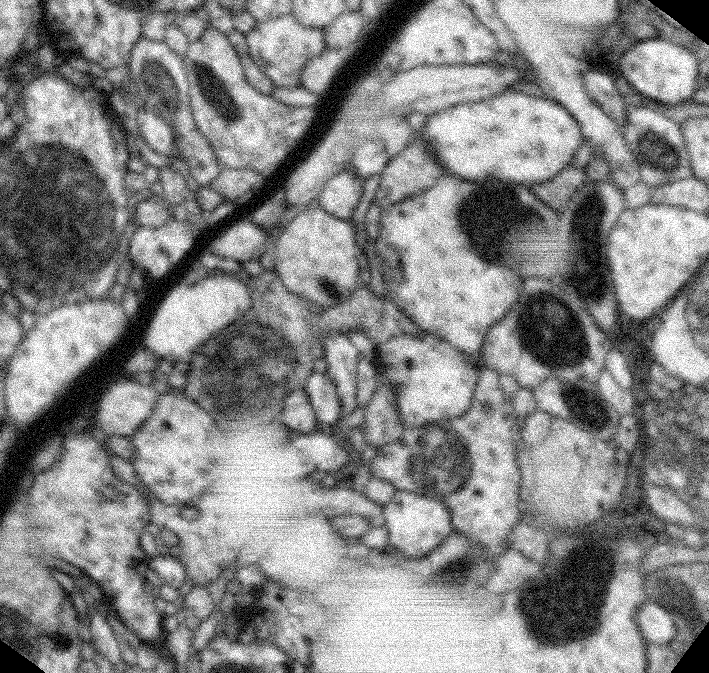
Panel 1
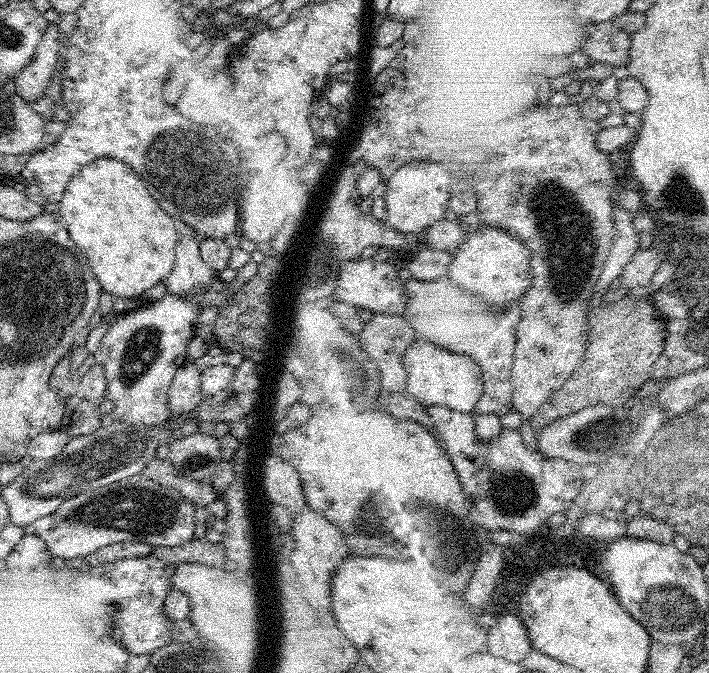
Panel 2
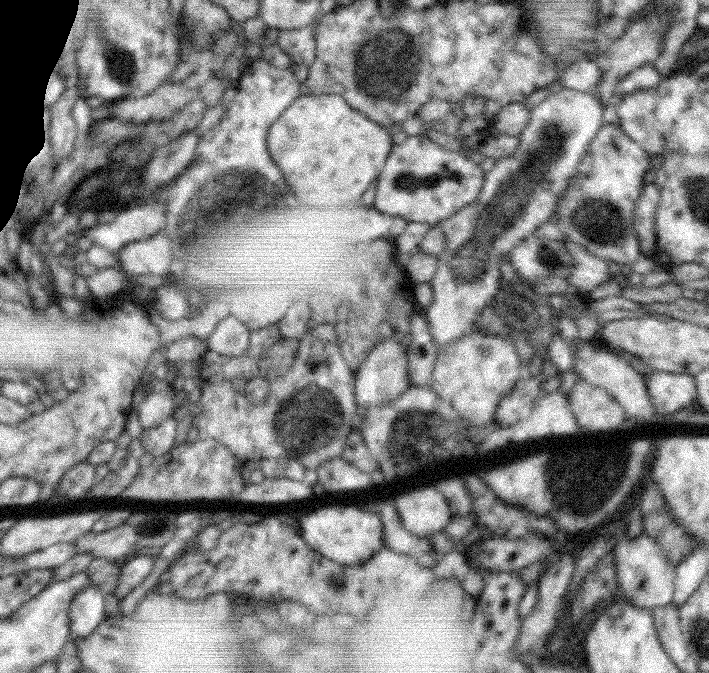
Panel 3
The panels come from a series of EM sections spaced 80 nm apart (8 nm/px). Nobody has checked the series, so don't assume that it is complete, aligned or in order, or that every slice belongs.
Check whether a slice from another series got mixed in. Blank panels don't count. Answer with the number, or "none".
none

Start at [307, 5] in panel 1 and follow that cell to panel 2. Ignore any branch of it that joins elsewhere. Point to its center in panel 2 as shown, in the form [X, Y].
[105, 658]

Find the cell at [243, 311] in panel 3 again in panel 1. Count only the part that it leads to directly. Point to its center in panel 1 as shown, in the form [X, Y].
[122, 406]

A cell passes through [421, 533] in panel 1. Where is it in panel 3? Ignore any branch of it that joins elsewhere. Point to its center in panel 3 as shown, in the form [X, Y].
[340, 529]

